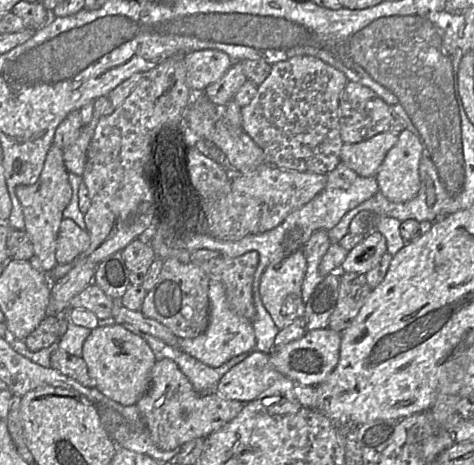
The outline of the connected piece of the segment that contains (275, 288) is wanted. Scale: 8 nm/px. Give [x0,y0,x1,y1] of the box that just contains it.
[257,249,306,330]

